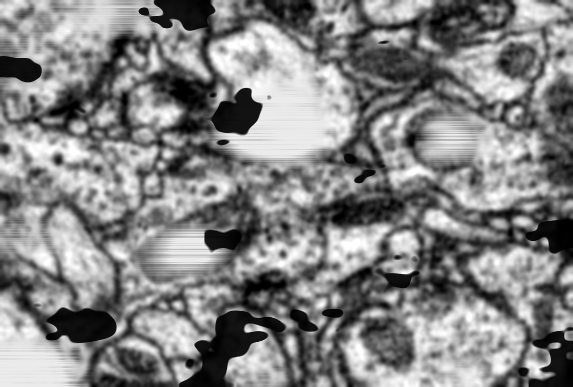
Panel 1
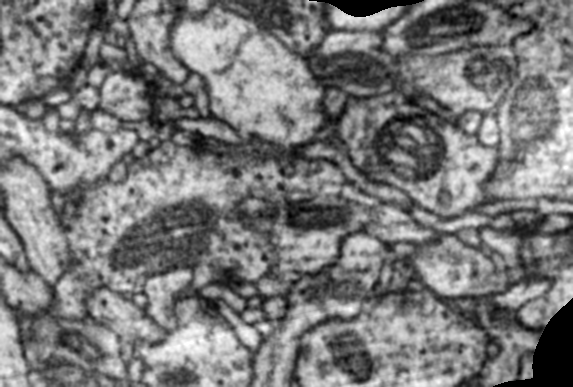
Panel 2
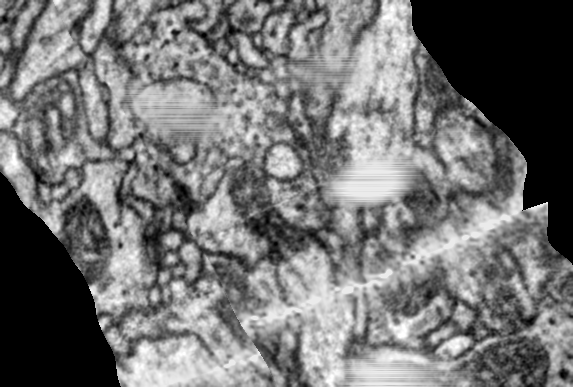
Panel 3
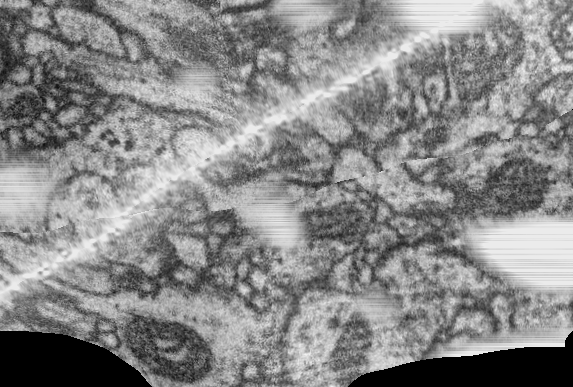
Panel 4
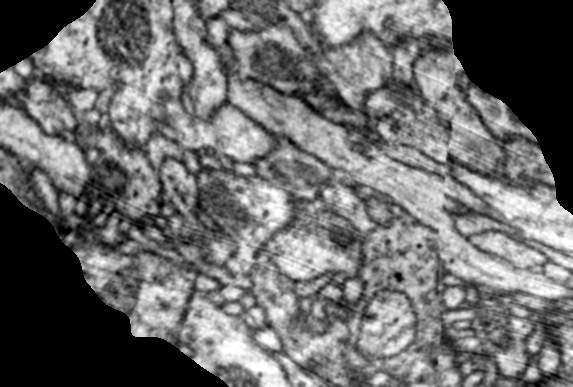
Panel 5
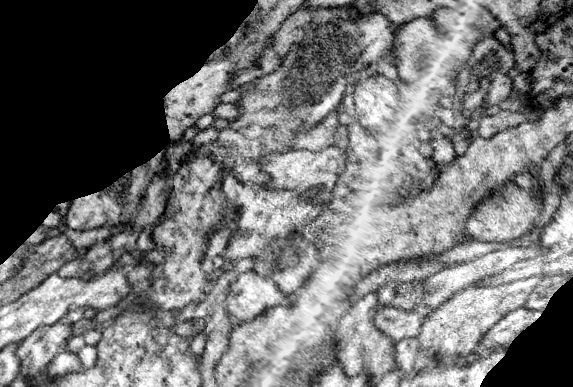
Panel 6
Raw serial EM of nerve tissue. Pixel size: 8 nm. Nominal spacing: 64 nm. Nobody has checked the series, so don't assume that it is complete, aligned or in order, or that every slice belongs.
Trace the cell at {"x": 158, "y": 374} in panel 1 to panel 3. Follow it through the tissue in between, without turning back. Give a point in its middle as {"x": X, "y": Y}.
{"x": 51, "y": 144}

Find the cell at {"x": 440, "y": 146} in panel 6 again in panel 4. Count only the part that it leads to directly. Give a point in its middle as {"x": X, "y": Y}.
{"x": 70, "y": 114}

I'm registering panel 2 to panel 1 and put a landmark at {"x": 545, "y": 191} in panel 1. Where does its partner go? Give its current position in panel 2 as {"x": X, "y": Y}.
{"x": 513, "y": 205}

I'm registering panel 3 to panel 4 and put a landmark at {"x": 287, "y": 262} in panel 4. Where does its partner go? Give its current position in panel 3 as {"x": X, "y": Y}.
{"x": 199, "y": 308}

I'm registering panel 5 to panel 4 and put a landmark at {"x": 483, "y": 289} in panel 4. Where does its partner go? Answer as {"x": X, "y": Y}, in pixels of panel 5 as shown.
{"x": 83, "y": 136}

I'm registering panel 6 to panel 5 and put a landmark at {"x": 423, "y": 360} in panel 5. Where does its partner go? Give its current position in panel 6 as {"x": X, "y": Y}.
{"x": 401, "y": 56}

